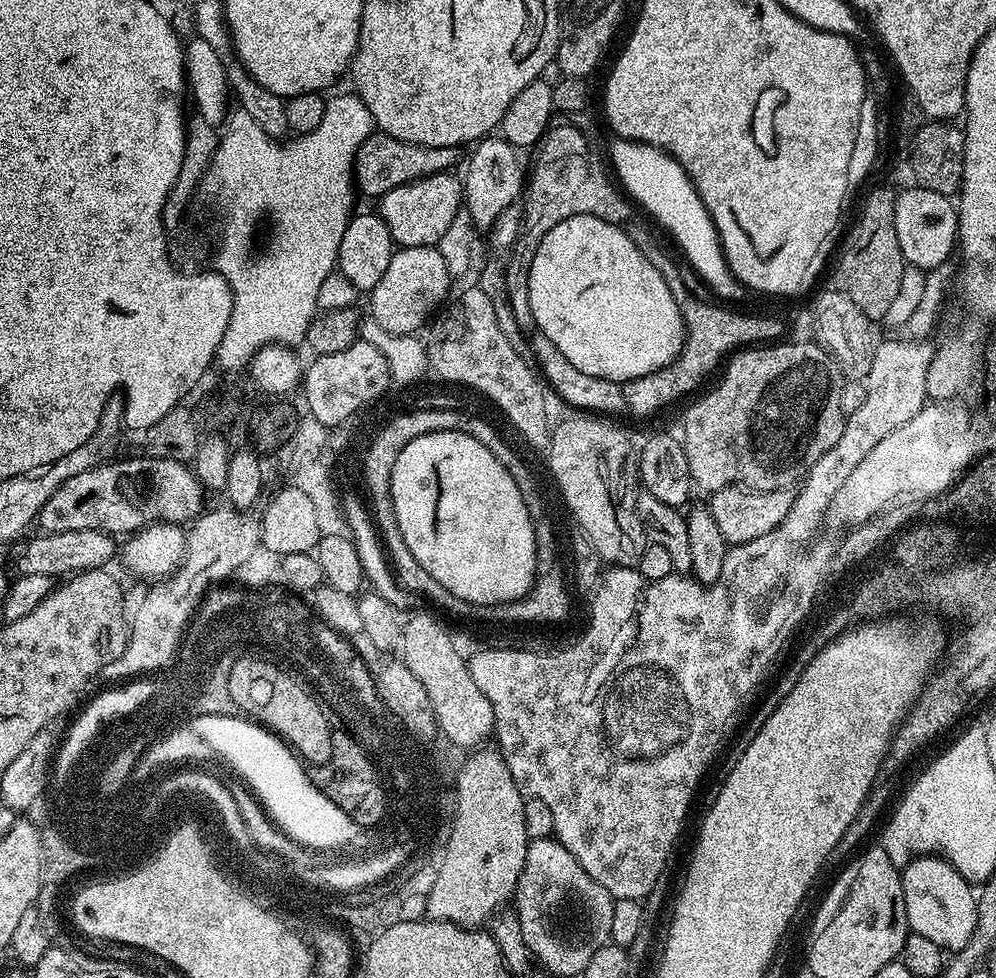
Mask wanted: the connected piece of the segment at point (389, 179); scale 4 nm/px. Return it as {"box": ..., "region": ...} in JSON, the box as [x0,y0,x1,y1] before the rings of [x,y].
{"box":[352,130,458,198],"region":[[[376,130],[366,138],[366,142],[362,142],[362,146],[356,151],[356,161],[352,167],[354,184],[366,195],[379,198],[403,184],[413,184],[416,180],[427,176],[455,169],[456,155],[458,152],[454,148],[418,146],[414,142],[402,142],[398,138]]]}

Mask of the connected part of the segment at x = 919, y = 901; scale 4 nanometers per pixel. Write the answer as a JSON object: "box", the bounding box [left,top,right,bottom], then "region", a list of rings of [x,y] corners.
{"box":[900,854,977,953],"region":[[[935,854],[909,860],[900,881],[904,887],[909,929],[915,935],[934,942],[945,953],[962,950],[977,924],[976,896],[968,893],[969,881],[964,880],[947,860]]]}

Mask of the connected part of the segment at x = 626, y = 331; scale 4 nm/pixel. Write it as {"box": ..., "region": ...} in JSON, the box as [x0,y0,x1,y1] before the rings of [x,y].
{"box":[528,215,685,382],"region":[[[584,215],[566,218],[562,222],[555,224],[552,229],[544,234],[539,246],[532,252],[532,265],[530,266],[530,298],[528,299],[528,311],[532,318],[535,331],[544,335],[562,352],[562,357],[570,362],[582,374],[590,374],[594,378],[606,378],[623,382],[642,378],[646,374],[654,374],[662,370],[668,364],[676,360],[676,356],[683,350],[685,340],[685,325],[683,316],[679,312],[679,306],[674,302],[674,297],[670,294],[670,289],[666,286],[666,278],[658,274],[654,266],[650,266],[650,261],[638,250],[635,239],[631,235],[624,233],[619,223],[605,220],[602,217]]]}

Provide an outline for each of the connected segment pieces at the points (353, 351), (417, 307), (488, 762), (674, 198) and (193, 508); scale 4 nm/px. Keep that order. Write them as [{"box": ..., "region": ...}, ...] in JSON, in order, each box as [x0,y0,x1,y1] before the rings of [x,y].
[{"box":[302,338,388,426],"region":[[[357,338],[352,345],[334,354],[317,355],[312,365],[302,372],[302,393],[308,403],[311,419],[317,425],[335,426],[342,422],[342,417],[352,412],[371,396],[376,396],[384,388],[388,376],[386,358],[370,342]]]},{"box":[369,245,452,335],"region":[[[435,245],[399,247],[393,251],[381,282],[369,293],[369,315],[371,319],[378,322],[382,330],[387,330],[390,334],[415,335],[425,327],[429,318],[445,303],[444,298],[450,290],[450,282],[452,282],[452,275],[439,247]]]},{"box":[427,747,528,930],"region":[[[481,747],[468,756],[461,772],[457,775],[458,819],[455,835],[452,836],[451,847],[448,849],[446,866],[432,887],[427,889],[427,915],[434,920],[445,920],[456,924],[459,928],[480,930],[491,921],[504,904],[513,899],[522,874],[528,848],[526,834],[526,814],[524,813],[525,795],[514,782],[506,762],[495,747]]]},{"box":[612,138,746,299],"region":[[[616,138],[613,141],[612,164],[616,167],[615,175],[623,191],[628,191],[676,239],[677,246],[684,251],[684,256],[692,263],[693,270],[722,299],[738,299],[746,292],[745,285],[729,270],[728,259],[724,257],[724,248],[720,245],[720,236],[716,233],[716,223],[712,221],[706,206],[700,201],[700,195],[696,193],[692,179],[684,171],[684,167],[659,148],[639,144],[636,140]]]},{"box":[38,454,206,534],"region":[[[147,454],[139,455],[133,460],[116,460],[113,464],[101,462],[95,468],[86,470],[82,474],[74,474],[74,478],[66,478],[66,482],[62,482],[62,486],[58,486],[54,494],[50,494],[50,502],[42,506],[38,517],[39,531],[45,533],[65,532],[66,530],[98,530],[109,534],[117,534],[116,532],[135,534],[153,522],[184,526],[205,511],[206,489],[185,461],[154,458]]]}]

